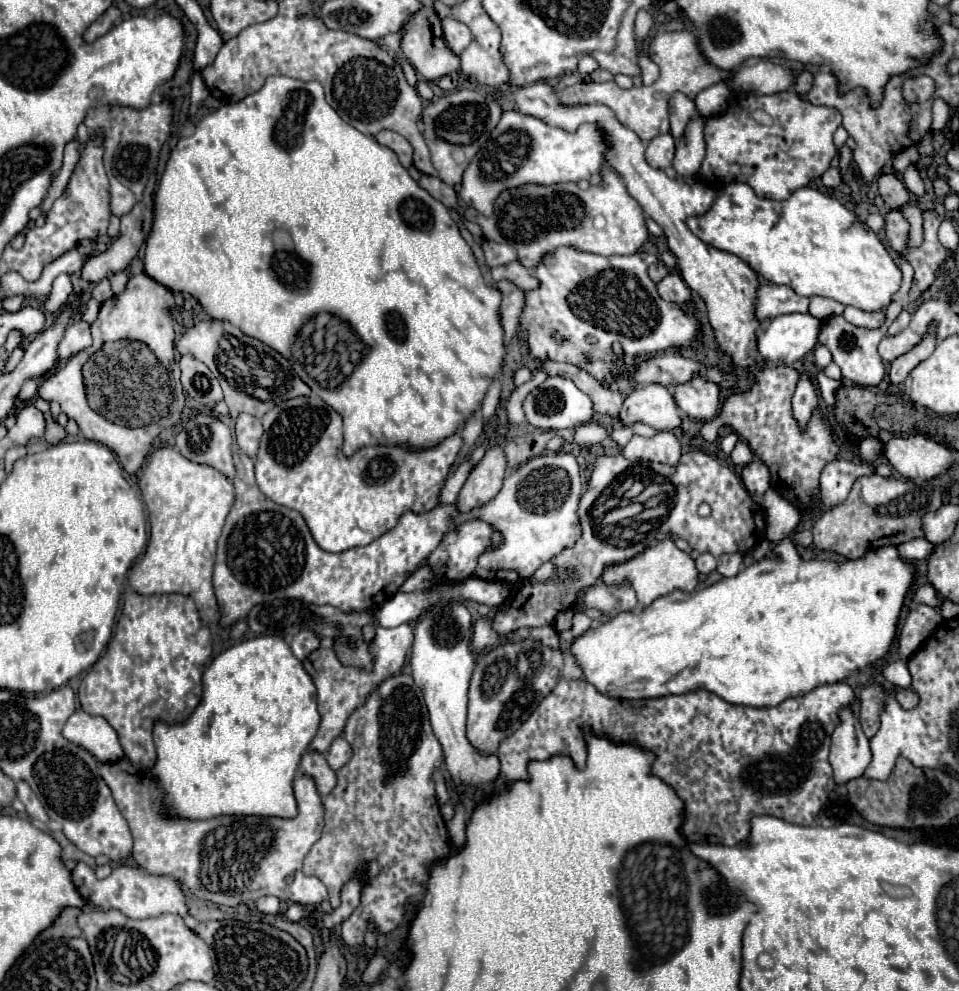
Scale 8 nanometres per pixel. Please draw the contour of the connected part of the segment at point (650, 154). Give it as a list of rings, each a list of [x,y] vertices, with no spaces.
[[[669,132],[663,136],[655,136],[645,150],[645,158],[653,168],[669,170],[675,158],[675,138]]]

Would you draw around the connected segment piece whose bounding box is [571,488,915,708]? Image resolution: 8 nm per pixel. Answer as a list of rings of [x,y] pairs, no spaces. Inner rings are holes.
[[[769,488],[765,492],[765,498],[763,498],[763,510],[765,510],[765,520],[767,520],[767,540],[771,544],[775,544],[773,546],[773,556],[763,558],[759,562],[753,562],[751,566],[743,568],[743,572],[739,572],[733,578],[721,578],[719,582],[715,582],[711,586],[705,586],[701,590],[695,590],[695,592],[679,592],[679,590],[669,592],[667,596],[661,596],[659,600],[655,600],[653,604],[649,604],[643,610],[619,612],[617,616],[613,616],[611,620],[607,620],[599,628],[587,630],[583,636],[579,636],[571,644],[571,654],[577,658],[579,666],[583,668],[583,678],[587,682],[591,682],[601,694],[615,696],[615,698],[629,698],[629,700],[659,698],[659,696],[685,694],[685,692],[693,692],[693,690],[699,690],[699,688],[707,688],[709,692],[717,694],[719,698],[723,698],[731,704],[763,708],[763,706],[779,706],[783,700],[803,696],[803,694],[811,692],[813,688],[823,686],[827,682],[829,684],[841,682],[841,680],[849,678],[851,672],[863,670],[865,666],[875,664],[877,660],[885,658],[889,654],[891,644],[893,644],[895,634],[897,634],[897,620],[899,620],[899,614],[901,614],[901,608],[903,608],[903,600],[905,600],[909,588],[913,586],[913,578],[915,578],[913,562],[903,560],[895,546],[883,546],[883,548],[877,548],[877,550],[867,550],[861,558],[843,560],[843,562],[803,560],[799,556],[795,540],[793,540],[793,530],[797,528],[797,522],[799,522],[799,508],[795,504],[787,502],[775,490]]]

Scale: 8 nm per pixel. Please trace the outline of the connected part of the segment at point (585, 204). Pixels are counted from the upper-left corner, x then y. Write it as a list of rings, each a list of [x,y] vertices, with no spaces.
[[[605,166],[601,176],[605,178],[607,188],[589,186],[587,190],[581,190],[575,182],[551,186],[523,184],[519,188],[509,188],[497,196],[491,216],[483,216],[475,212],[475,208],[465,208],[465,218],[477,222],[487,240],[511,244],[517,250],[517,260],[525,268],[537,266],[543,254],[551,254],[559,246],[573,246],[601,256],[633,254],[649,236],[643,210],[613,168]]]

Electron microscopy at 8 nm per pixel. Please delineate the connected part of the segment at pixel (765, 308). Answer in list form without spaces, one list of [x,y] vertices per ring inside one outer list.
[[[761,284],[757,292],[757,318],[767,320],[781,314],[793,312],[807,312],[811,298],[799,296],[789,286],[777,284]]]

